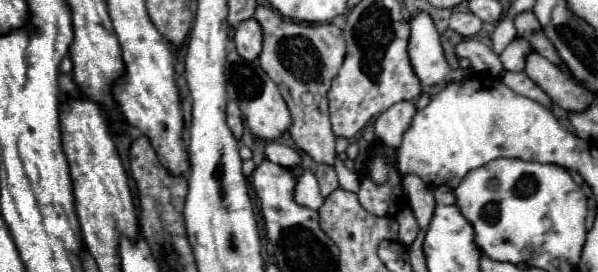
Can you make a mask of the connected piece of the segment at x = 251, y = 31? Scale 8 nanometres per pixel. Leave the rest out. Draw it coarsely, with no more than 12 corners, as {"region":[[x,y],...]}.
{"region":[[249,18],[235,28],[235,48],[247,62],[261,52],[261,26]]}

